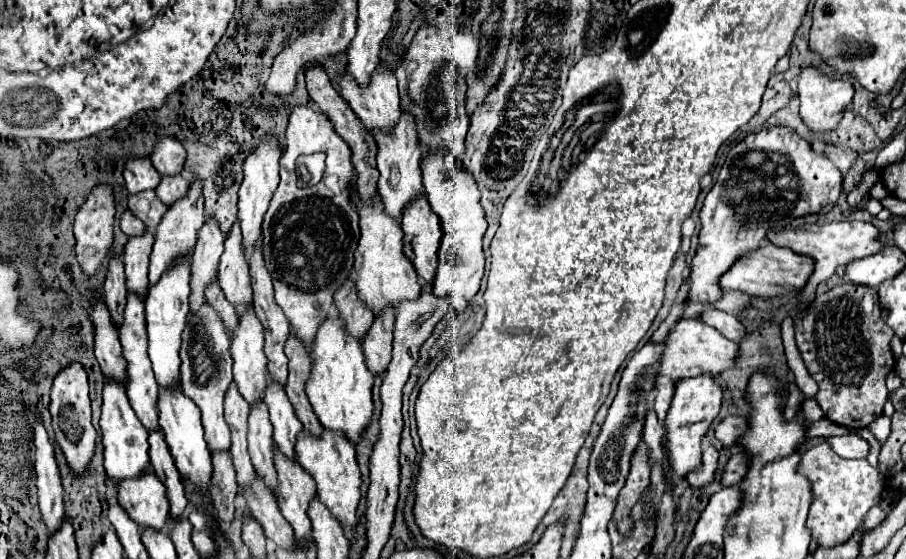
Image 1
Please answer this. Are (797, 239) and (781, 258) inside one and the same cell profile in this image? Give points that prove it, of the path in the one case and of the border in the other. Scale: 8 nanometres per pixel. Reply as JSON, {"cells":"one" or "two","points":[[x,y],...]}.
{"cells":"two","points":[[768,240],[778,247],[791,249],[794,253],[809,255],[815,261],[814,273],[812,273],[808,284],[799,292]]}

